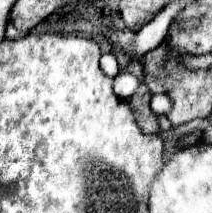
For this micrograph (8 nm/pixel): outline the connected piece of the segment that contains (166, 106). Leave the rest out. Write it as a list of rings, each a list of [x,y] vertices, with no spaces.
[[[158,93],[152,97],[152,111],[156,115],[166,115],[170,109],[172,109],[172,103],[170,103],[170,97],[166,93]]]

